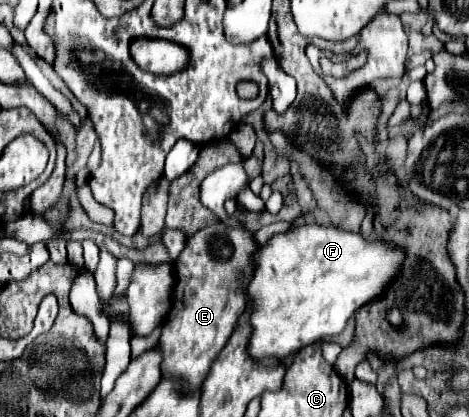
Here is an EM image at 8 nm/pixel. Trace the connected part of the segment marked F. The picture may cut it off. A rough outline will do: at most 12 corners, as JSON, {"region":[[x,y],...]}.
{"region":[[305,223],[253,255],[253,359],[383,295],[403,251]]}

